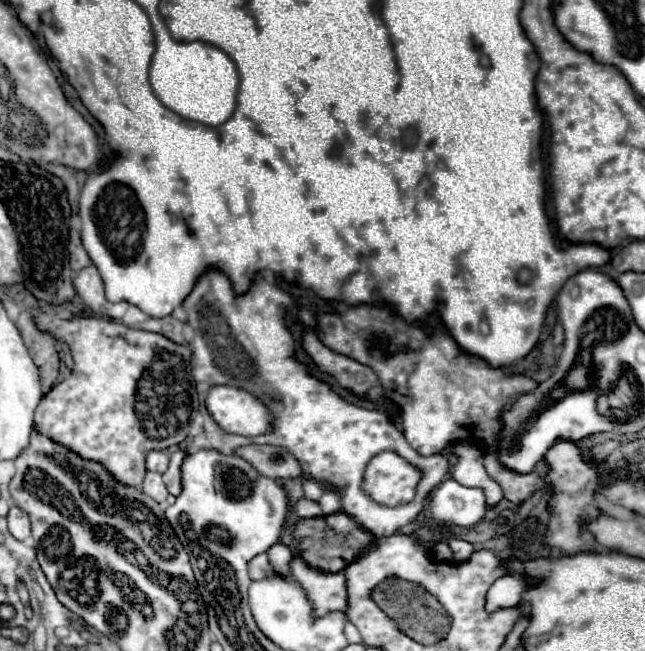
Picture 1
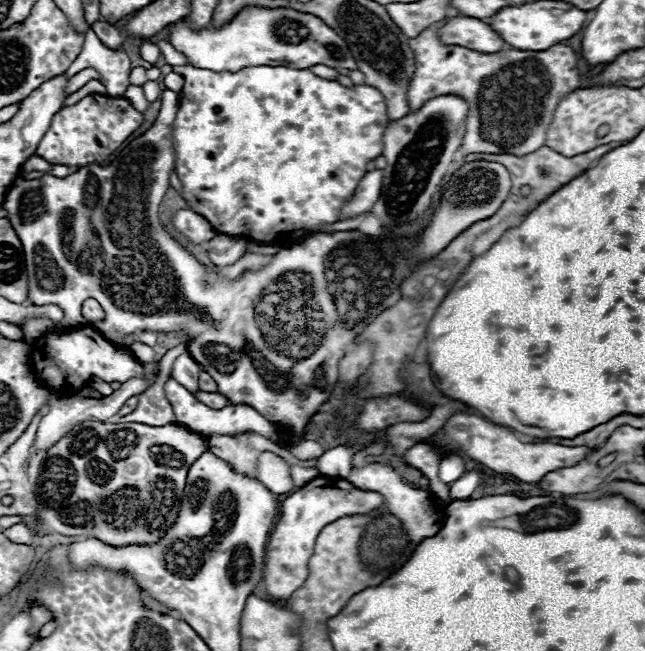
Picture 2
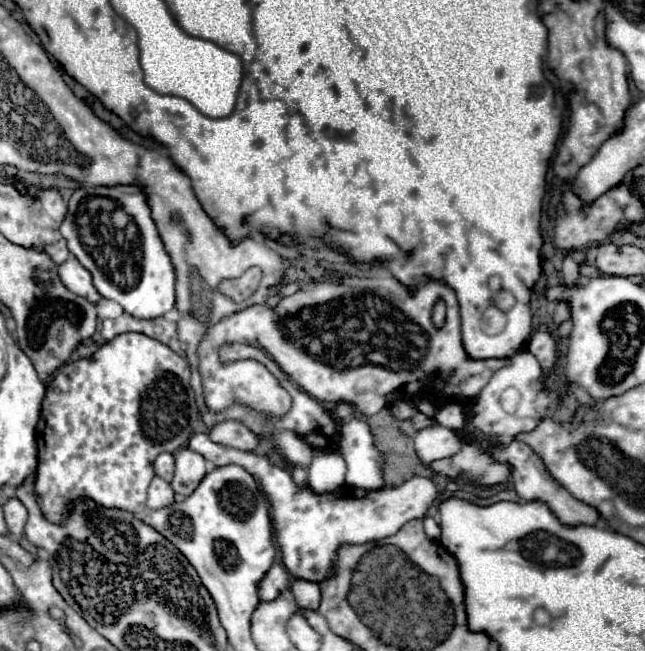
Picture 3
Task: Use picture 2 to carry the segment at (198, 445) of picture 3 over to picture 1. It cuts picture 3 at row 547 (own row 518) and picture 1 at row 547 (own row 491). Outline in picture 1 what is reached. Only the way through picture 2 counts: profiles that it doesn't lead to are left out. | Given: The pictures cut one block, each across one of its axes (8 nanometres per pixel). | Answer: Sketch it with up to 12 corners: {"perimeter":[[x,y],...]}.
{"perimeter":[[350,516],[300,520],[298,554],[338,572],[374,540]]}

